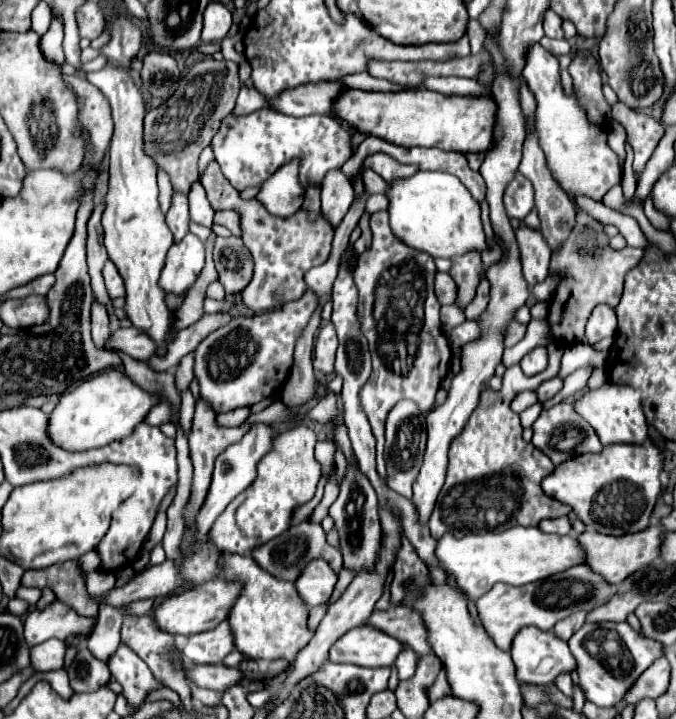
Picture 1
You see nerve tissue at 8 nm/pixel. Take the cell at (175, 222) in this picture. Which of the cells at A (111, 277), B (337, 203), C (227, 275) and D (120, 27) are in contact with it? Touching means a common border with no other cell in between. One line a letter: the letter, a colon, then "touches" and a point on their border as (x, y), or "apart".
A: apart
B: apart
C: apart
D: touches (169, 228)

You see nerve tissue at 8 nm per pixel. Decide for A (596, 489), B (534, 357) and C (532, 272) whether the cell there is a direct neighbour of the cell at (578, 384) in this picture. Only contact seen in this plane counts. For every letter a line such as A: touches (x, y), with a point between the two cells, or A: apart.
A: apart
B: apart
C: apart

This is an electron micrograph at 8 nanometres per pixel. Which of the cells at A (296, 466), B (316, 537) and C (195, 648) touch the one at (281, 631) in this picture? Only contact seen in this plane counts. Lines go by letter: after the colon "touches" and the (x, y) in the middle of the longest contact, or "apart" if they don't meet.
A: touches (238, 554)
B: touches (268, 572)
C: touches (232, 633)

